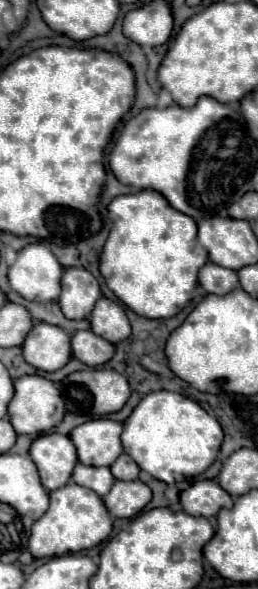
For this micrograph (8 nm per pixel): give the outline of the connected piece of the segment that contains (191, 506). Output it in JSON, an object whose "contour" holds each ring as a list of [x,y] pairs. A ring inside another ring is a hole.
{"contour":[[[197,481],[181,493],[181,505],[189,515],[213,517],[219,509],[231,509],[233,499],[217,481]]]}

